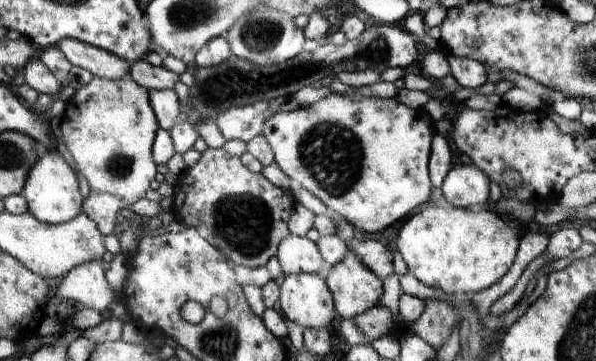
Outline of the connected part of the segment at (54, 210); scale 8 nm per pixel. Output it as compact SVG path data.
M43 151L41 157L29 170L22 196L30 215L39 222L58 226L75 219L82 212L84 198L79 192L75 171L65 162L57 151Z

